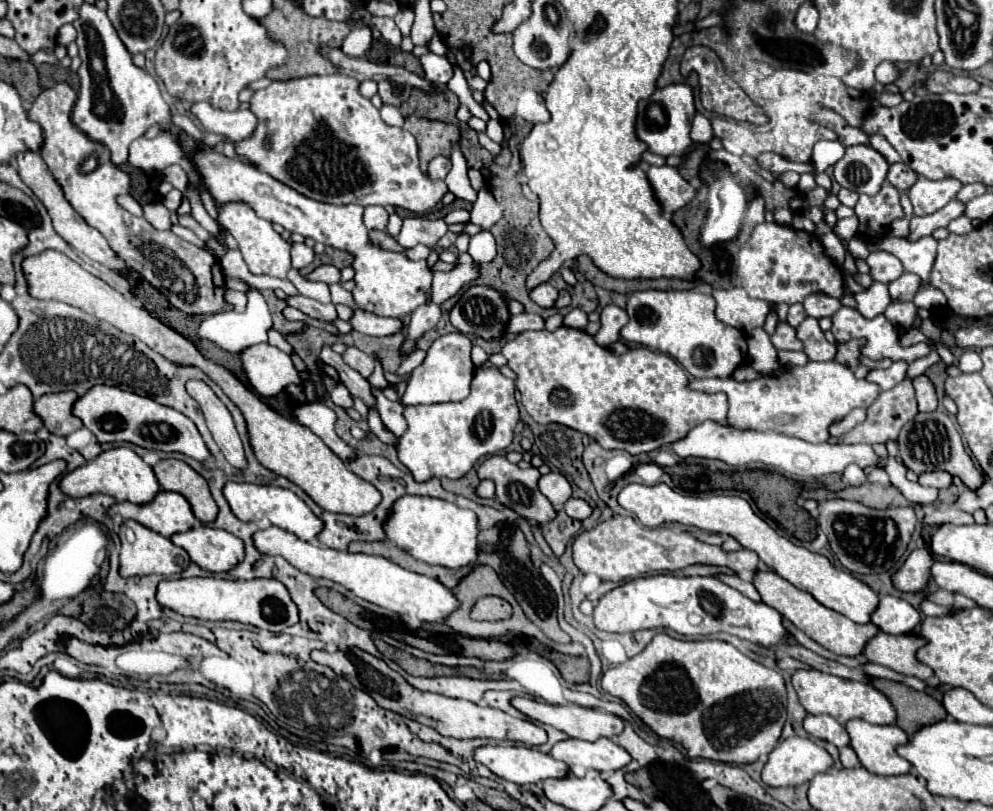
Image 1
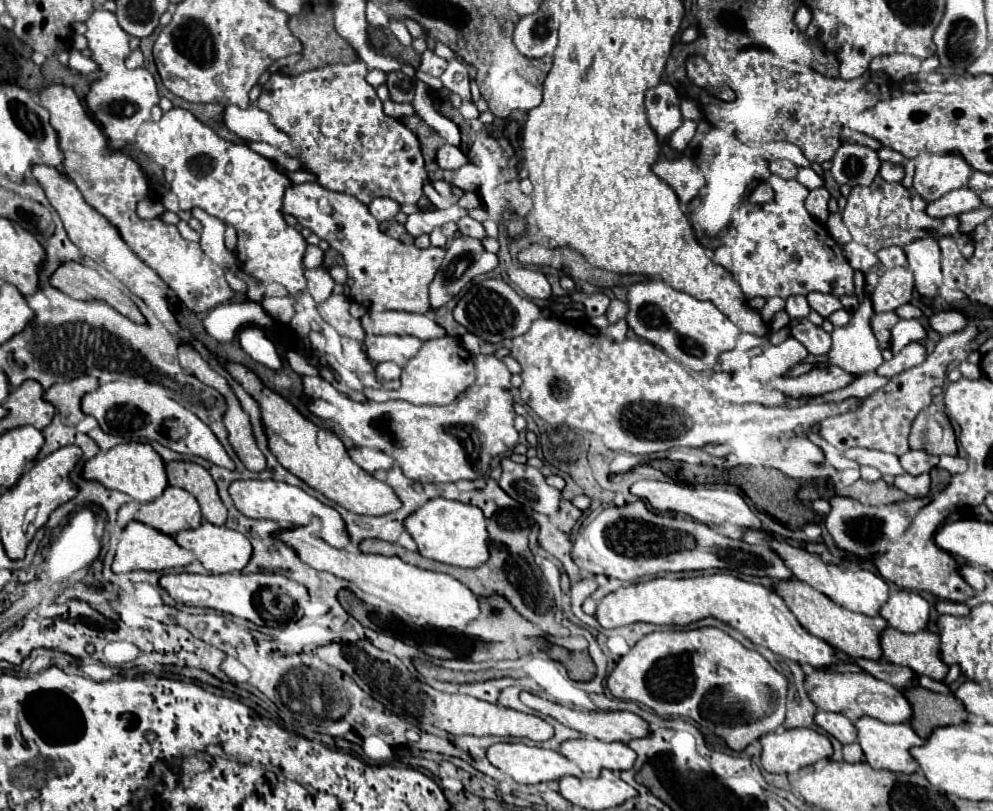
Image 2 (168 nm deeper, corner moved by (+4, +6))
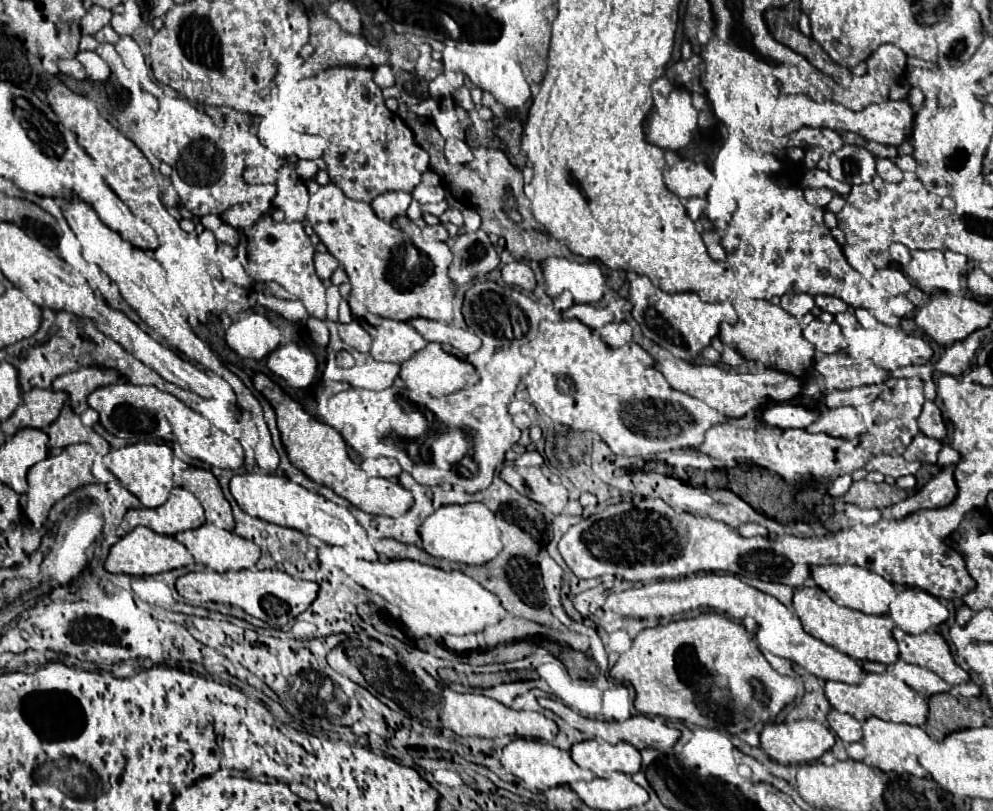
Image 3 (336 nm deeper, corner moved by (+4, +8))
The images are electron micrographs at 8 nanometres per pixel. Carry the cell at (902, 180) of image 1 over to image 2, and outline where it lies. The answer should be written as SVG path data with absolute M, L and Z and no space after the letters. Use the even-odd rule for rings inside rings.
M882 162L880 176L886 182L902 182L902 178L904 178L904 166L902 164L892 164L892 162Z

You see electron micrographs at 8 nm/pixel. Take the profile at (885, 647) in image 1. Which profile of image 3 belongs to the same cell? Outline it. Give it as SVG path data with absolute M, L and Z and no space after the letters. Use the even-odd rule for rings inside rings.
M894 628L894 638L900 646L900 658L904 662L918 664L936 672L950 686L964 684L970 680L968 672L964 672L960 664L954 660L948 642L940 634L926 632L926 634L912 636L902 632L900 628Z

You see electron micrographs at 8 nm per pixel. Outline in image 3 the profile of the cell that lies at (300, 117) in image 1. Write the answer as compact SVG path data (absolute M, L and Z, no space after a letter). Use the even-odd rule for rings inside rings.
M334 66L290 88L286 82L278 82L278 86L282 106L292 124L304 134L318 134L330 142L324 154L330 182L338 184L348 198L372 202L384 192L410 192L420 184L430 158L414 142L410 128L396 114L388 112L382 90L372 80L372 70Z

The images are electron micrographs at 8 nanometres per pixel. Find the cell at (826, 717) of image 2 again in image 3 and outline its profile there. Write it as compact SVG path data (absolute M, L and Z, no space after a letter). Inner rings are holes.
M832 710L828 714L828 724L830 724L830 730L844 744L852 744L852 742L860 742L862 740L862 724L850 714L842 714L842 712Z

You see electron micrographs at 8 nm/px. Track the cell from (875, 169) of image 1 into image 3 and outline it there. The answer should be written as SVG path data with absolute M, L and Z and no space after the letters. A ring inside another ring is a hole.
M850 146L832 152L826 156L828 174L834 180L848 184L864 184L870 182L874 172L874 158L862 146Z

